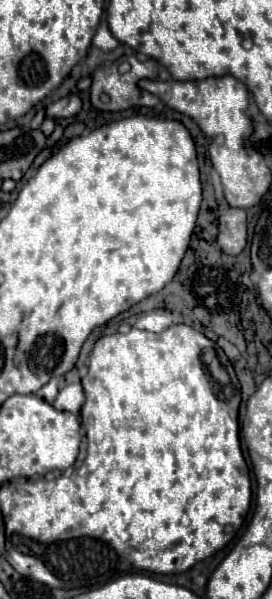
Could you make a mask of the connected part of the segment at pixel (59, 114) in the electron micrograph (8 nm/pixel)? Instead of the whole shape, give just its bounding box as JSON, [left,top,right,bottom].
[45,95,81,121]

